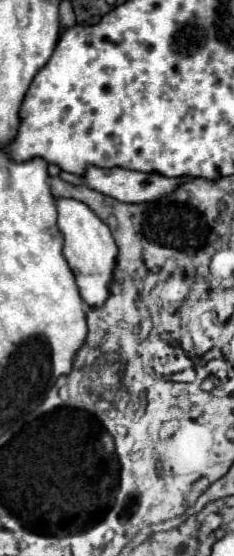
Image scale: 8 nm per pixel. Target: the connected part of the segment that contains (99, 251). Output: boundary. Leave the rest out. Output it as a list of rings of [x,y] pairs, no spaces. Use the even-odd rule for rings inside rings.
[[[57,198],[57,226],[63,234],[63,256],[75,274],[81,298],[89,306],[101,306],[109,296],[109,282],[113,278],[117,246],[111,236],[111,230],[103,220],[99,220],[91,208],[73,198]]]

